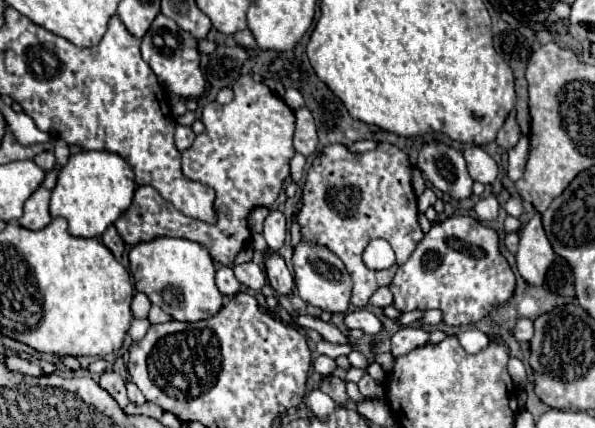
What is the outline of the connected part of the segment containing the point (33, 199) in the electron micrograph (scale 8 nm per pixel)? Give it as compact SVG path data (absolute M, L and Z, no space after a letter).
M43 185L27 199L25 203L25 213L19 219L19 225L25 229L43 229L51 223L51 215L49 215L49 197L51 191L47 191Z

